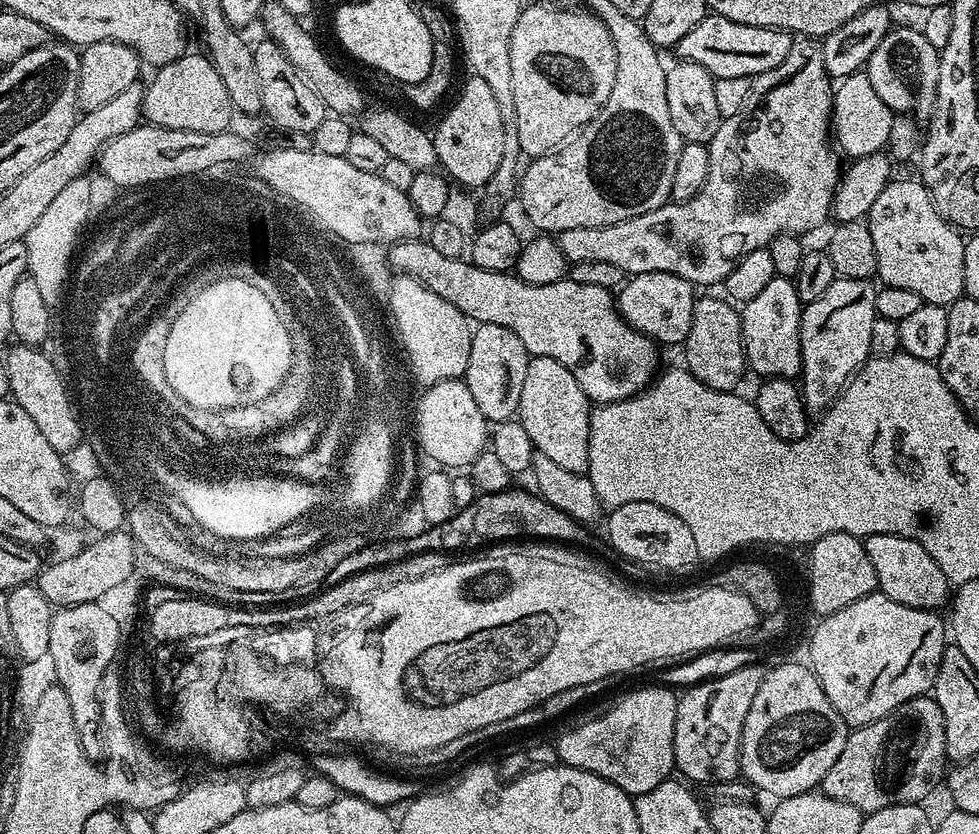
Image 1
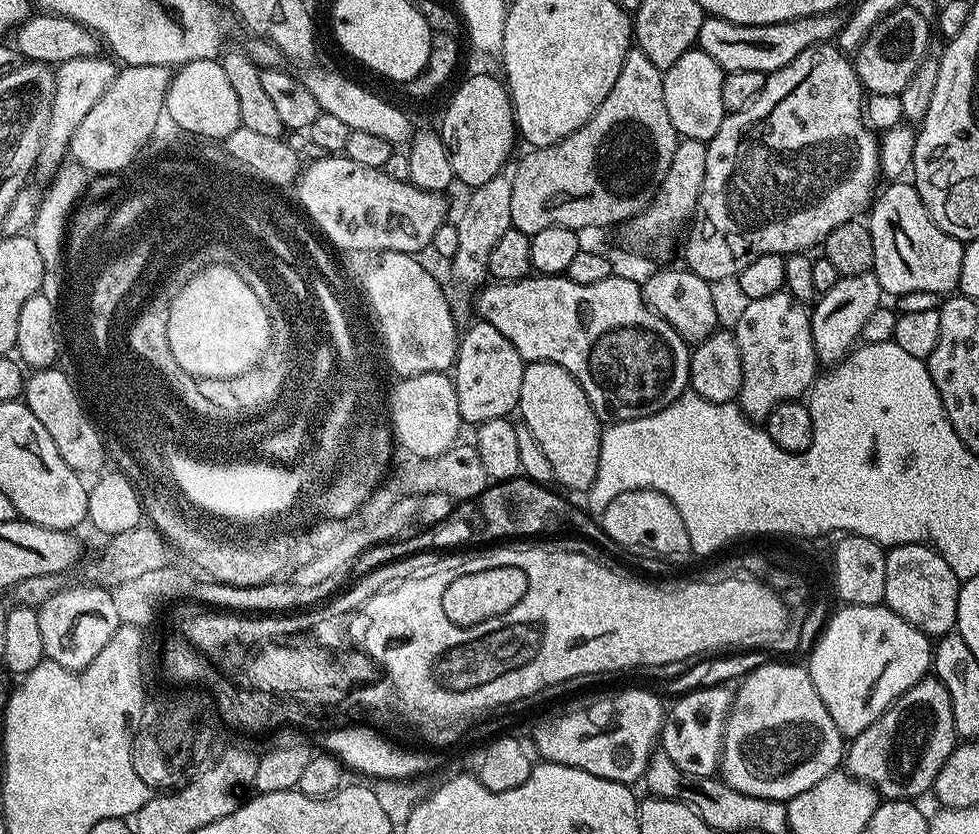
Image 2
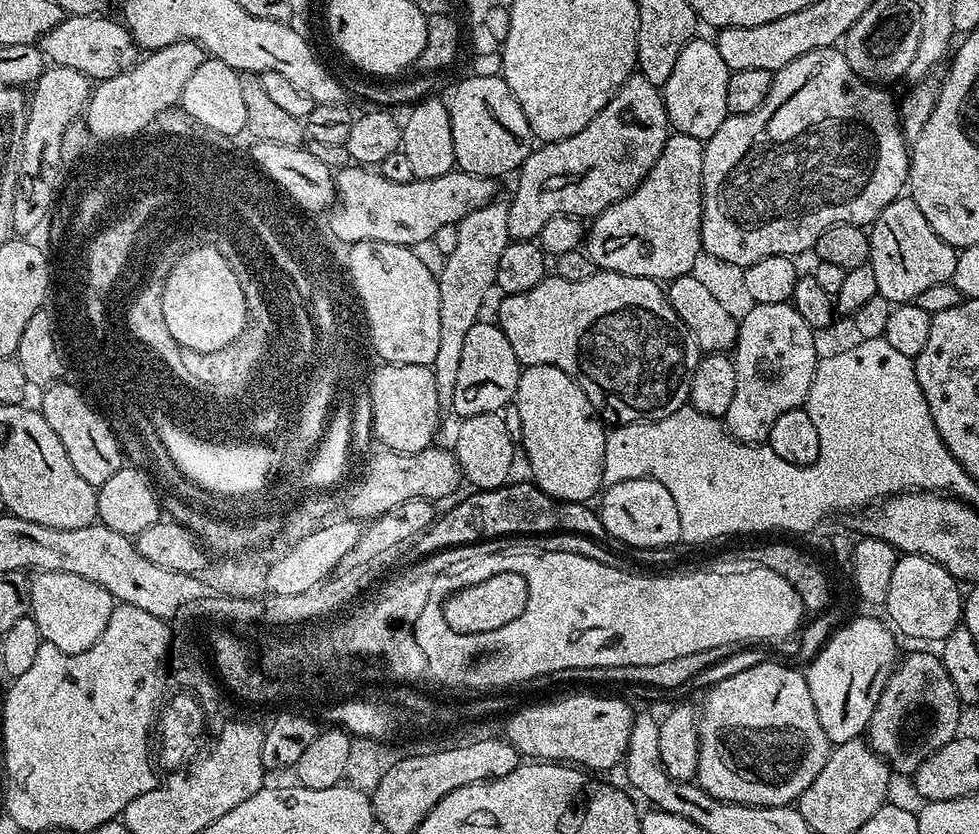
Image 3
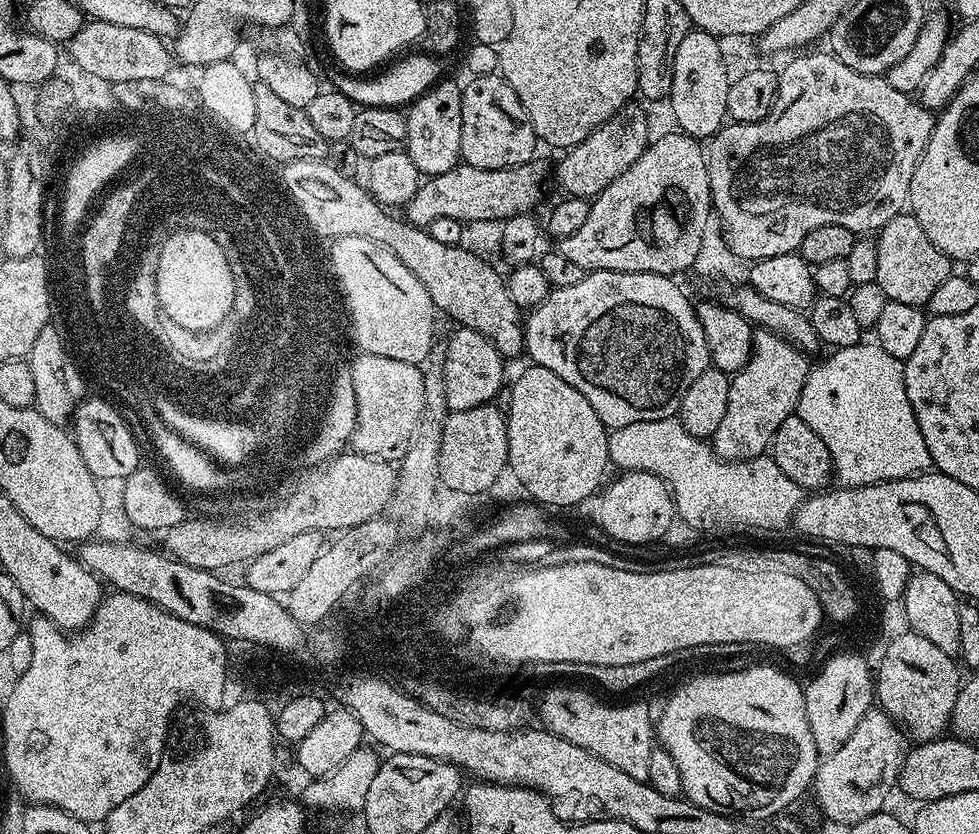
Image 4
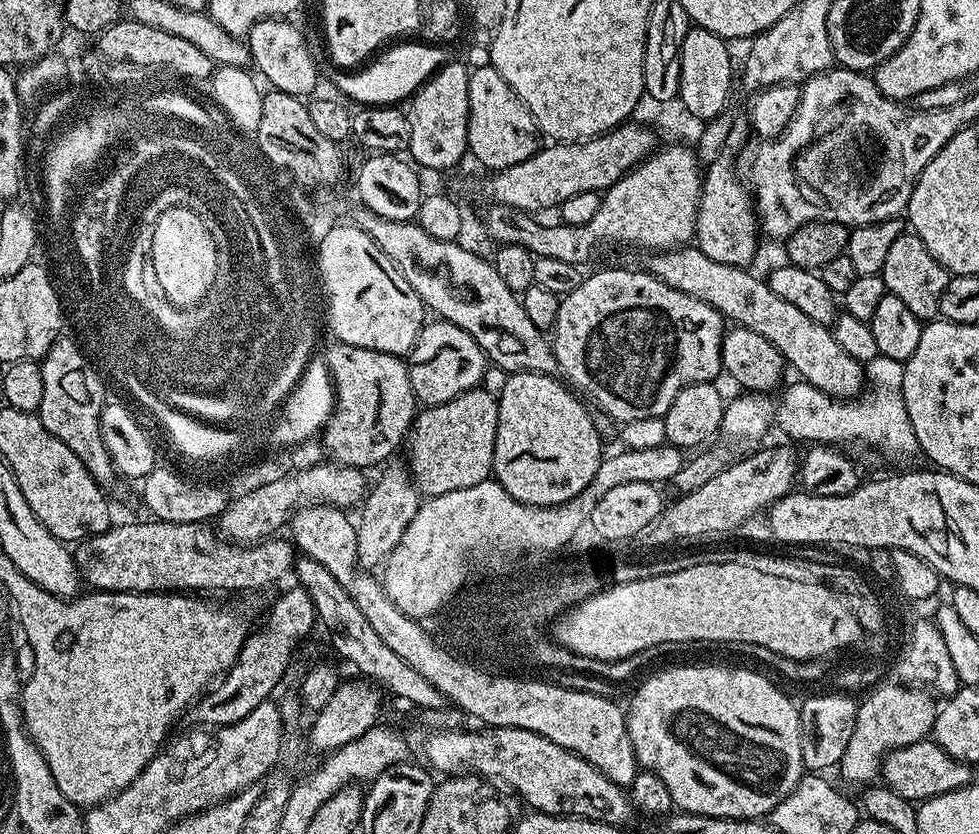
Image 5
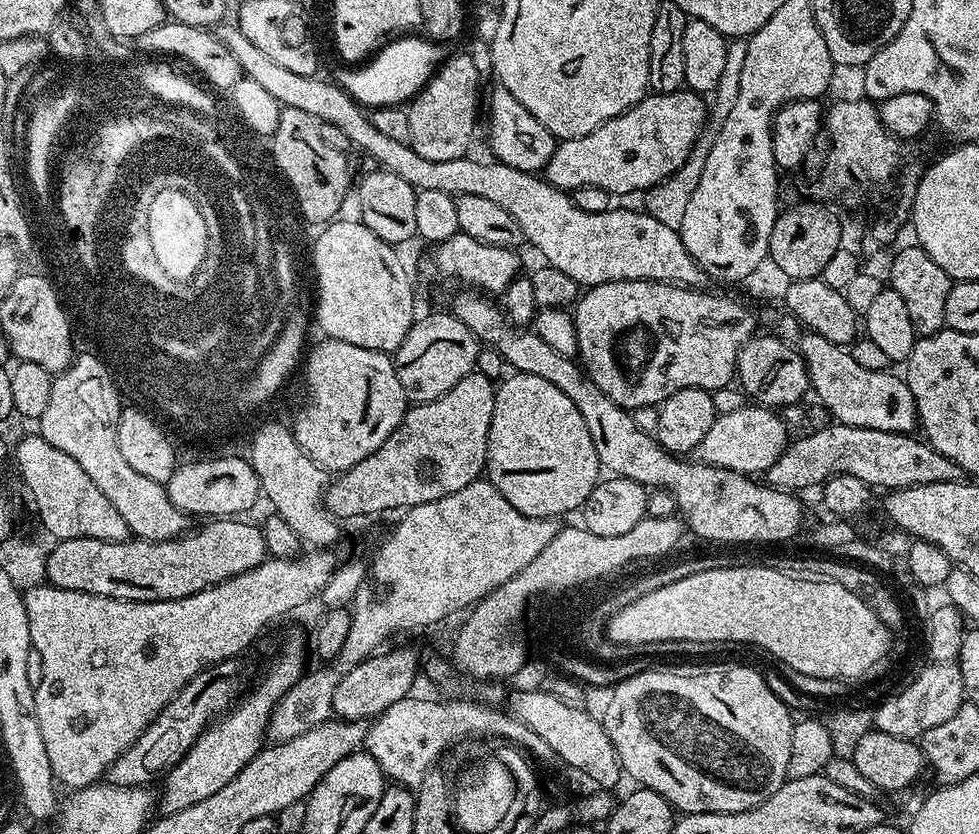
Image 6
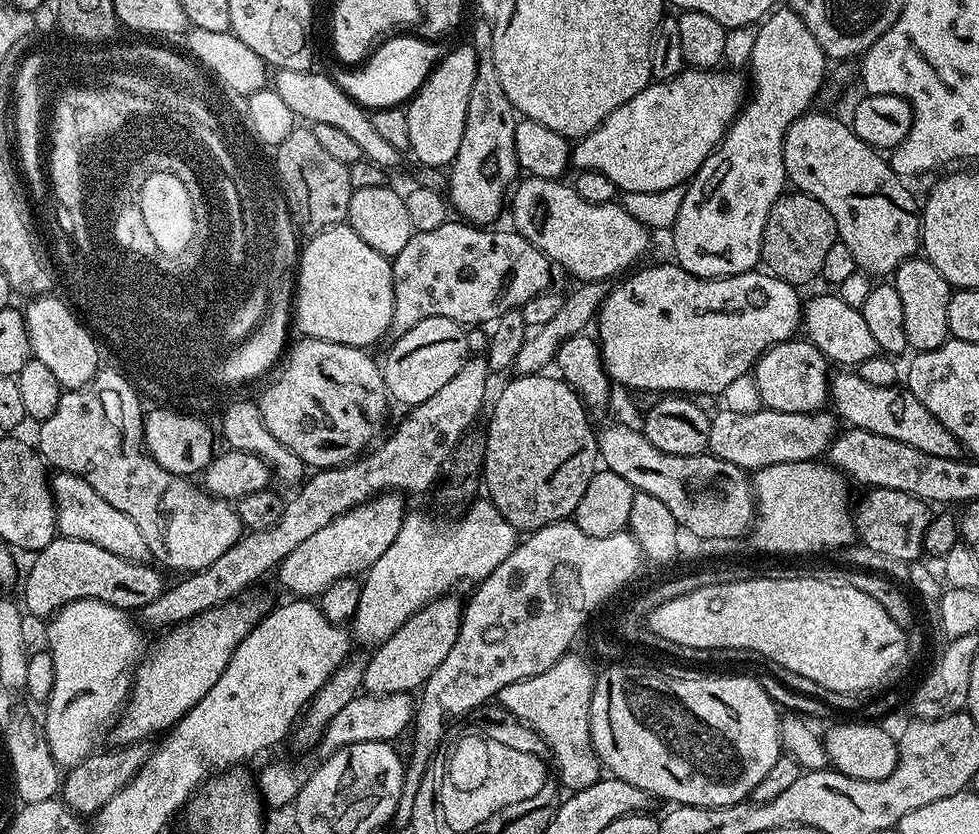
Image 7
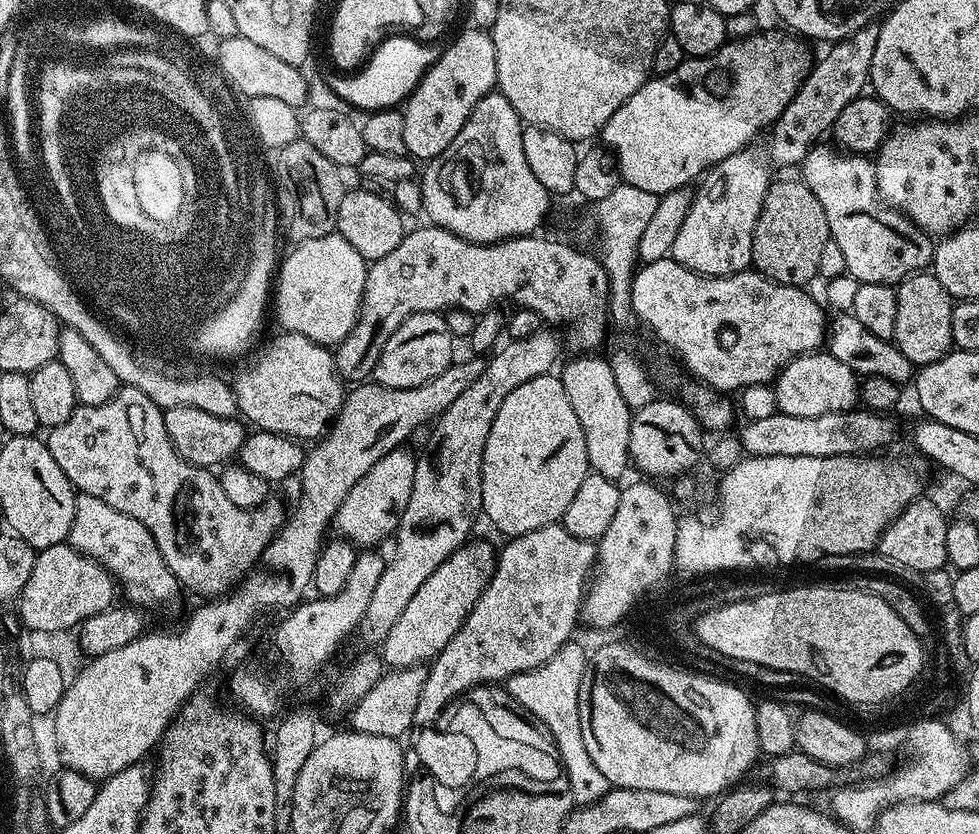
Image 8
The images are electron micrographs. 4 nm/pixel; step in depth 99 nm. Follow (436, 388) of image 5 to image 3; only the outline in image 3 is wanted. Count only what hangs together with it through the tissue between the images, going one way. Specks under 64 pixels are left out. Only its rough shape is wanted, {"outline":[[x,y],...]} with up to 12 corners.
{"outline":[[499,323],[470,326],[451,411],[500,412],[522,365]]}

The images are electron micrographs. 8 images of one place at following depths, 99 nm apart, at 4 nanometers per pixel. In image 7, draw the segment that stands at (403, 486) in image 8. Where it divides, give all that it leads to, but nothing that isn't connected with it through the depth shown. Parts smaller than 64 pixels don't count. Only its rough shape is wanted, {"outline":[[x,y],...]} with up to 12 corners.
{"outline":[[381,492],[310,534],[280,584],[316,598],[398,538],[405,497]]}

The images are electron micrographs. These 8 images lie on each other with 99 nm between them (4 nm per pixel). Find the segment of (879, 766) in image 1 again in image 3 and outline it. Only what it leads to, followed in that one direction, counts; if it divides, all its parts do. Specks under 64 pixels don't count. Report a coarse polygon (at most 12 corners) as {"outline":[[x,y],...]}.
{"outline":[[946,666],[893,668],[866,739],[911,777],[955,740],[962,705]]}

